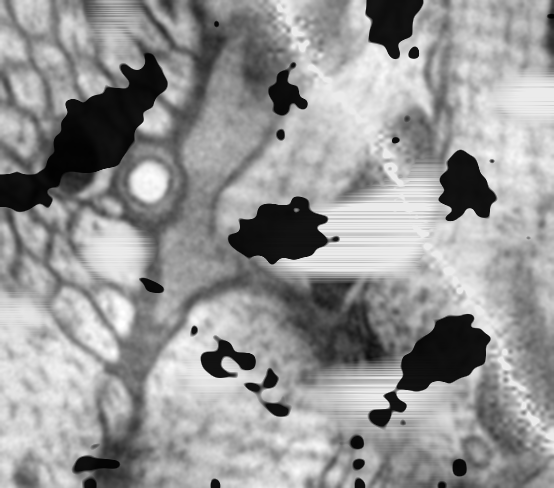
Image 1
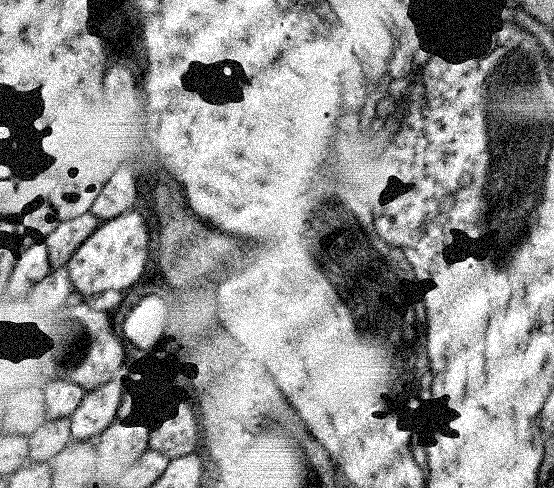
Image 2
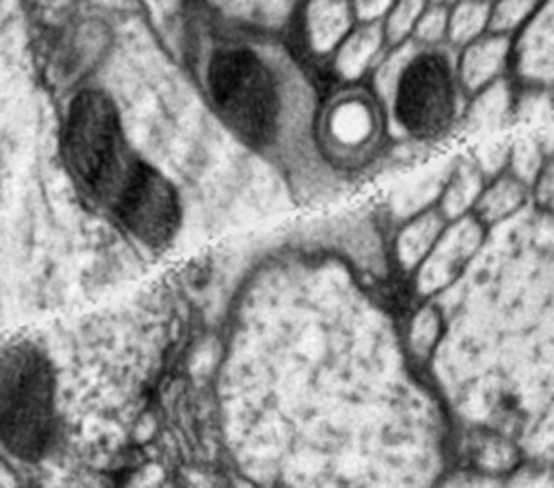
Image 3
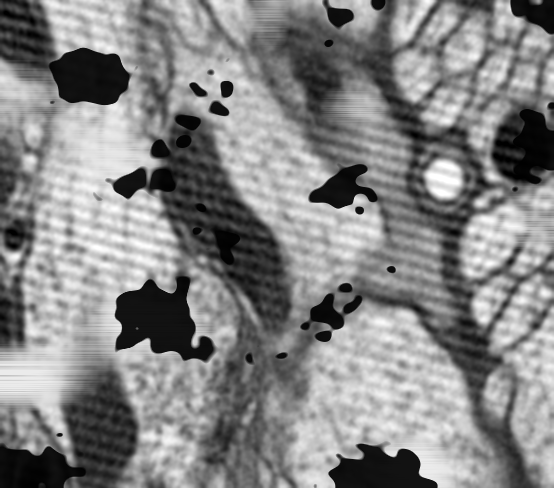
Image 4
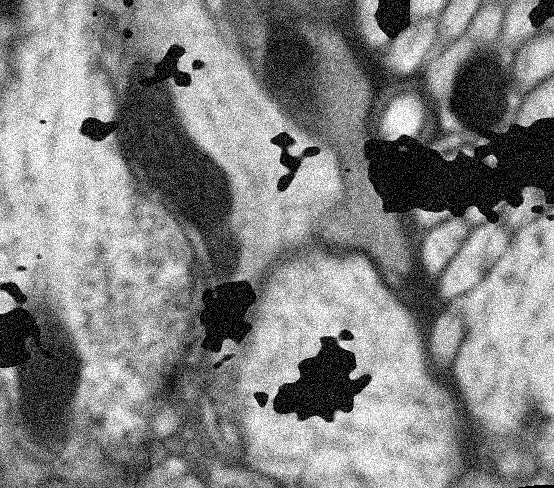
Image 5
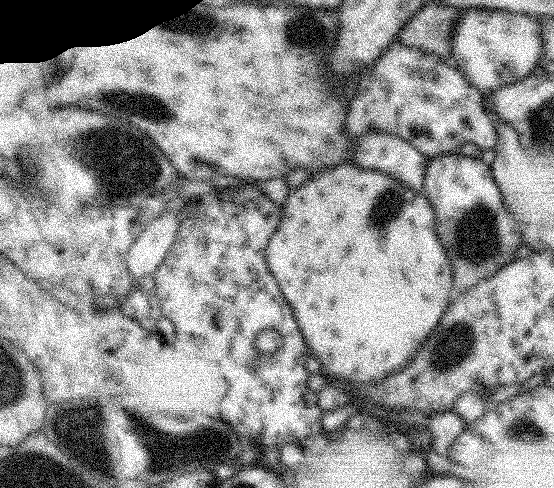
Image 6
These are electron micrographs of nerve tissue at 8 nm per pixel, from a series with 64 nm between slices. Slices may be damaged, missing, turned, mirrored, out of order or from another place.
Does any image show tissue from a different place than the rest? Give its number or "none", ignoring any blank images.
6

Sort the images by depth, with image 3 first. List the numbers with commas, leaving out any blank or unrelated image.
3, 5, 4, 1, 2

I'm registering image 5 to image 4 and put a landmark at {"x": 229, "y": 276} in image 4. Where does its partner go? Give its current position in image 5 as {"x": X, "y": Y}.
{"x": 180, "y": 214}

